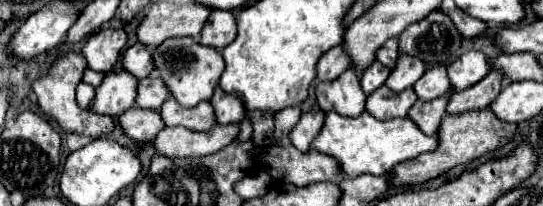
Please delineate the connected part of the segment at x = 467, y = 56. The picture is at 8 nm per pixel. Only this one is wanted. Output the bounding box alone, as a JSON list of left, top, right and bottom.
[448,50,490,90]

